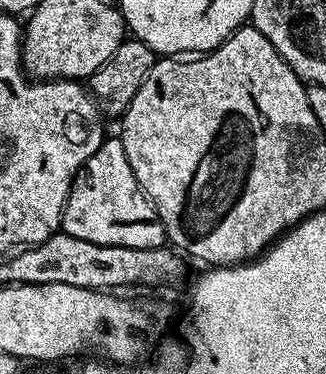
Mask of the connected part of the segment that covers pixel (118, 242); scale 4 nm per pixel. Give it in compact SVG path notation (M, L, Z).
M105 137L98 152L82 164L72 179L64 205L62 230L70 236L78 236L78 240L90 240L94 244L126 248L158 248L165 245L166 235L160 214L138 184L119 137Z

